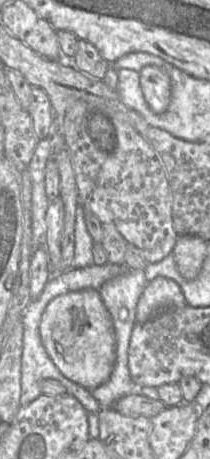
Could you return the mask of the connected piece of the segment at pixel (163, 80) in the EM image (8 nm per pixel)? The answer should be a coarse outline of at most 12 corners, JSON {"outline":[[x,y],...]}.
{"outline":[[158,67],[140,72],[150,109],[164,113],[170,103],[168,74]]}

